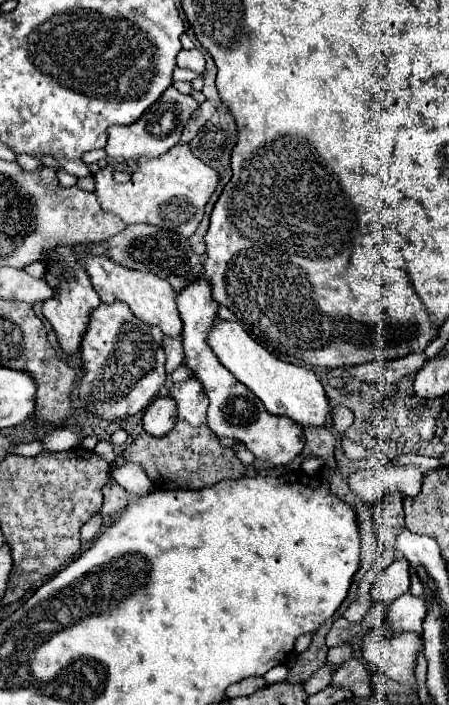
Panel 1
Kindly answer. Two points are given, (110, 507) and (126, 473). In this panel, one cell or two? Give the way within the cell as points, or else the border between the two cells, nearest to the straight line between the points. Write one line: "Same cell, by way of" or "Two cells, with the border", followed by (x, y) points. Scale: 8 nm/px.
Two cells, with the border (112, 471), (115, 482), (118, 482), (122, 487), (124, 487), (124, 489), (126, 489), (128, 493), (131, 493), (131, 496)

